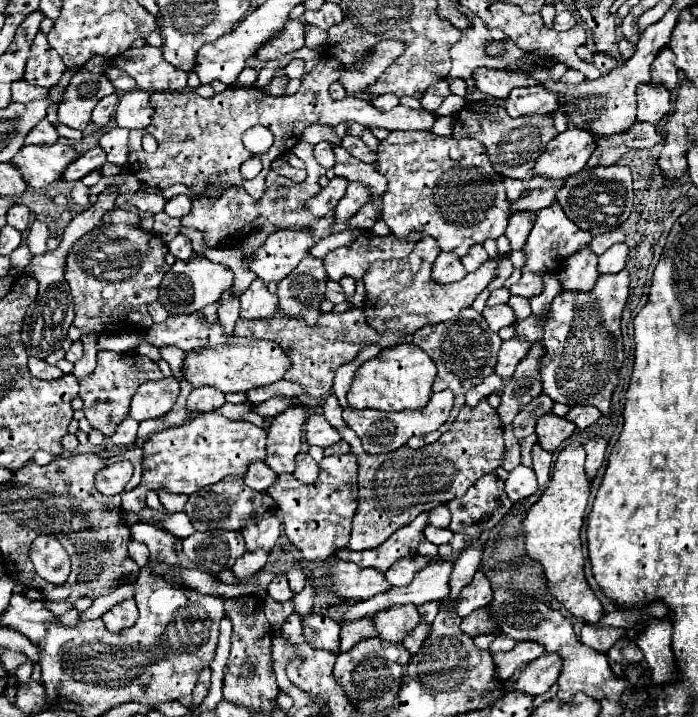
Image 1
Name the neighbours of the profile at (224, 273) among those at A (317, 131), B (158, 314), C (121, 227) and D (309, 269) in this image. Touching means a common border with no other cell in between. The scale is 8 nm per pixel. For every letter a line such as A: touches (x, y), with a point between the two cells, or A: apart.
A: apart
B: touches (164, 307)
C: touches (160, 282)
D: apart

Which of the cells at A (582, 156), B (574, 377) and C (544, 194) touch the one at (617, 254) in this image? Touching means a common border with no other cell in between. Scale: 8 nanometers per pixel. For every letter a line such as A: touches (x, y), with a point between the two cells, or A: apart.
A: apart
B: touches (613, 273)
C: apart

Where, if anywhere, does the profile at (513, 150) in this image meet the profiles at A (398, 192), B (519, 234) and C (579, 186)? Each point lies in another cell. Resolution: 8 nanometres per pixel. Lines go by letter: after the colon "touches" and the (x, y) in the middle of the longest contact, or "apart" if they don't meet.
A: touches (486, 151)
B: apart
C: apart

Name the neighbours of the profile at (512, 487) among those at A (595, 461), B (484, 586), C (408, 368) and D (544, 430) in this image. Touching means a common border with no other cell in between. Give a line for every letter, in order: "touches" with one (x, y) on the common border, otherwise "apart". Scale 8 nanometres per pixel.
A: apart
B: apart
C: apart
D: apart

